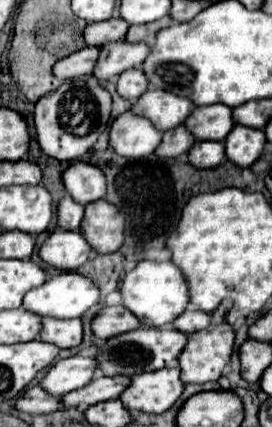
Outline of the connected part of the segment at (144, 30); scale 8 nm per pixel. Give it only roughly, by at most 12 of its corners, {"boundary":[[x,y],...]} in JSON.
{"boundary":[[169,16],[129,26],[127,42],[147,42],[151,44],[161,28],[171,26]]}

